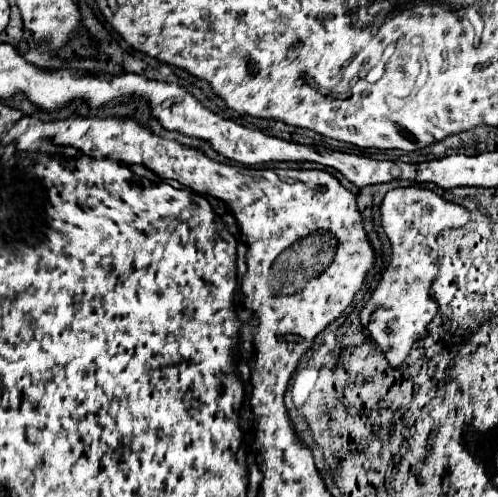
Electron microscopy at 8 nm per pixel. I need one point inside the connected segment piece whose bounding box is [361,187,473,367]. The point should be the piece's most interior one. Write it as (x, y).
(397, 314)

